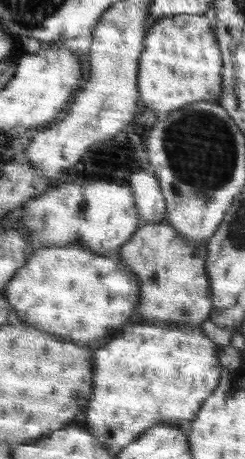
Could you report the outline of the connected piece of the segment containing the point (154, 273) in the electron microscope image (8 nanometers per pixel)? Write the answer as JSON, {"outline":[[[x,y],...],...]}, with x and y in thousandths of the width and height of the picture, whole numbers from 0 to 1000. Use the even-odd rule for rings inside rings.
{"outline":[[[686,475],[641,488],[571,490],[478,560],[490,573],[543,586],[563,603],[571,649],[555,678],[567,680],[567,699],[739,712],[820,710],[829,699],[845,699],[869,675],[841,586],[845,560],[853,540],[841,532],[747,521]]]}

